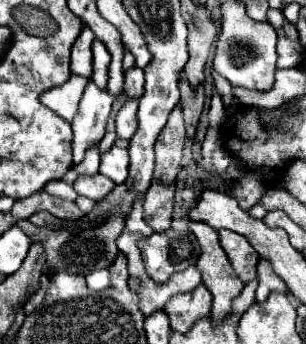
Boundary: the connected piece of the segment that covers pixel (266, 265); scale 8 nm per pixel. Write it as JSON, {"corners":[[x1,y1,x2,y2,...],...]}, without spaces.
{"corners":[[266,258,258,260,258,288,256,288,256,302,264,302,270,292,286,292,284,282,274,274,270,262]]}

